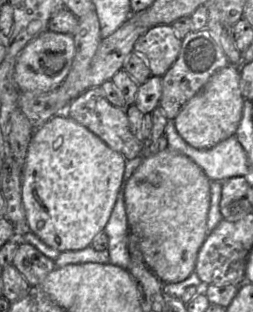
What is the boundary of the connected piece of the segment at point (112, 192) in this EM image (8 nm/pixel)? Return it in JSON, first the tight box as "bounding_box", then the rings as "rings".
{"bounding_box":[22,113,126,252],"rings":[[[65,113],[52,117],[34,131],[22,172],[22,201],[30,231],[60,252],[91,246],[109,221],[126,162]]]}

